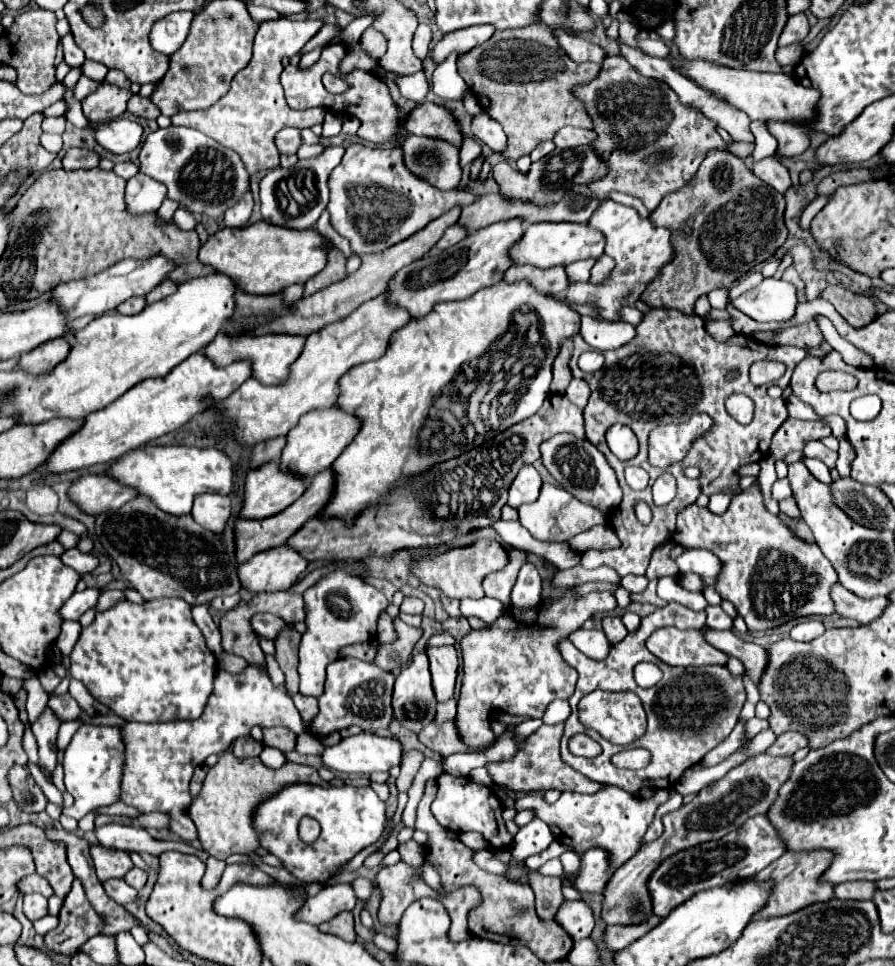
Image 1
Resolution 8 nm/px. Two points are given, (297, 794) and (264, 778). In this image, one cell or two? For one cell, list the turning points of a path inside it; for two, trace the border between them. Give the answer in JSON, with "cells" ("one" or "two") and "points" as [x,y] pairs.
{"cells":"two","points":[[254,817],[257,808],[260,808],[260,805],[263,805],[269,798],[282,792],[283,788],[288,788],[293,784],[323,786]]}

